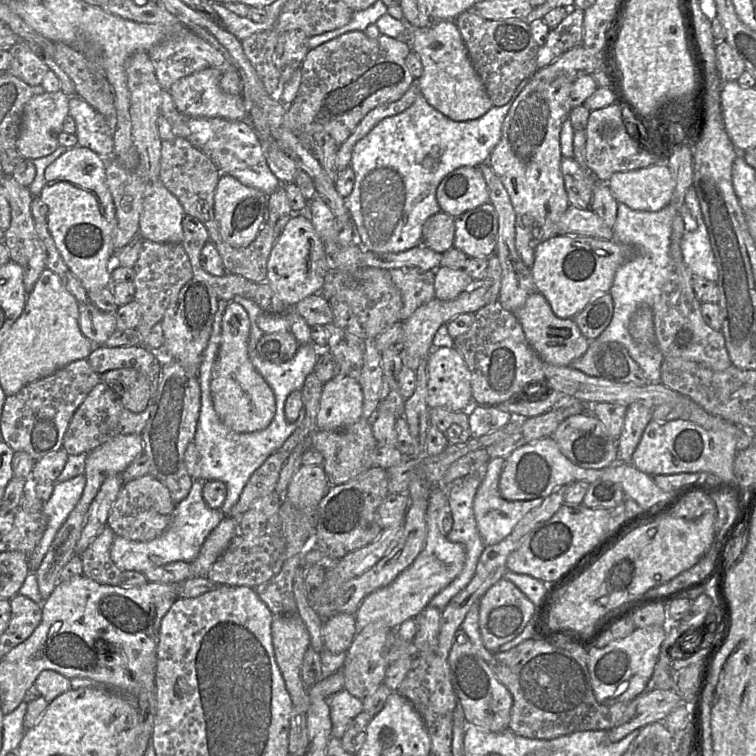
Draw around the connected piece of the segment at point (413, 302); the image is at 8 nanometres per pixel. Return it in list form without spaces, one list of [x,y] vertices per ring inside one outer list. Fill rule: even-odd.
[[[404,267],[390,269],[389,272],[403,301],[398,322],[405,321],[416,309],[435,298],[434,271]]]

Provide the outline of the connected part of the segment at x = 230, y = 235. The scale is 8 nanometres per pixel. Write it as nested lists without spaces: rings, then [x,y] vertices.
[[[221,174],[214,193],[214,216],[224,241],[233,247],[248,246],[257,236],[263,221],[268,220],[269,195],[245,186],[228,174]]]

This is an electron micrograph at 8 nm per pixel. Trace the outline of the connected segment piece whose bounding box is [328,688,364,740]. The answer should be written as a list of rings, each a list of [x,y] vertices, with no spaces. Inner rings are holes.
[[[342,689],[328,698],[331,709],[332,736],[342,739],[354,718],[364,710],[363,699]]]

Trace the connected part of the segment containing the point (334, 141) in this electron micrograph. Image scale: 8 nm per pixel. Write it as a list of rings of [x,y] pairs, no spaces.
[[[350,31],[310,49],[306,54],[301,65],[300,87],[298,89],[295,99],[290,105],[286,106],[286,113],[284,115],[282,127],[290,130],[298,138],[299,141],[301,133],[313,134],[314,156],[316,157],[325,174],[332,182],[335,181],[338,171],[336,167],[336,154],[339,146],[350,136],[350,134],[354,131],[359,122],[365,117],[368,112],[370,112],[372,109],[379,105],[399,100],[409,89],[414,80],[417,80],[413,78],[412,73],[410,72],[406,64],[406,57],[410,51],[410,46],[403,39],[395,39],[382,34],[377,38],[369,38],[363,31]]]

